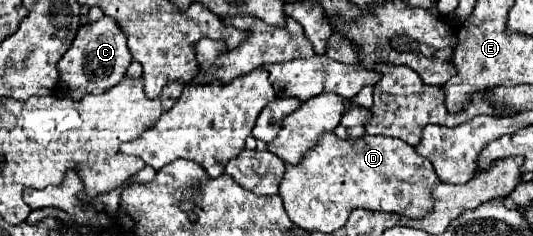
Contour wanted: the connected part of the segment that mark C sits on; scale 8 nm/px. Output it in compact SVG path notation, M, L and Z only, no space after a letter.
M103 16L101 20L93 24L83 24L75 36L75 42L67 50L67 54L59 60L59 82L57 86L67 86L71 94L57 94L61 98L79 100L87 94L103 94L105 90L117 86L133 58L127 58L127 38L119 30L117 22L109 16Z

